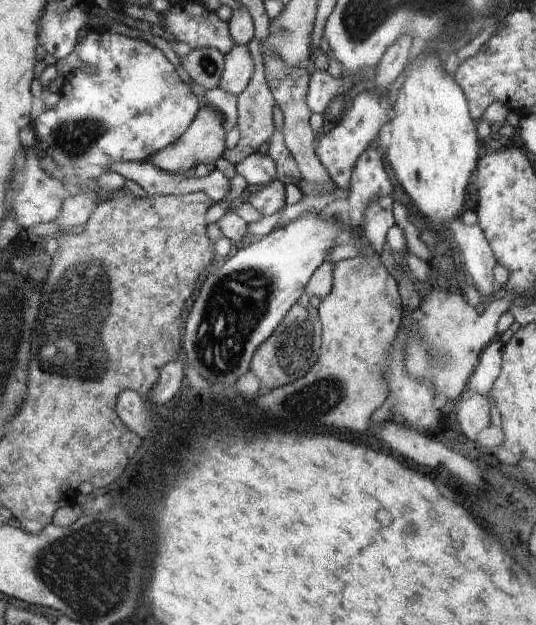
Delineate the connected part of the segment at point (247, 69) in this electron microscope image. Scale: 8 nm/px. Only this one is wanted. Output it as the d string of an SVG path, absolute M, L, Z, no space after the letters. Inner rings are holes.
M233 45L224 55L224 71L219 84L222 90L238 95L249 84L254 73L253 51L253 47Z

